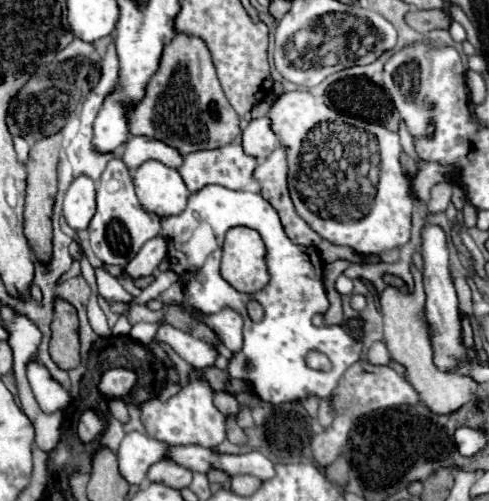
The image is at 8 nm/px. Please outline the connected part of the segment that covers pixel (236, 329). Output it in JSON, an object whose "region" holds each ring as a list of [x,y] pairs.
{"region":[[[221,309],[219,313],[205,317],[205,321],[223,339],[223,345],[229,351],[237,353],[243,347],[243,319],[239,313],[235,313],[233,309]]]}

